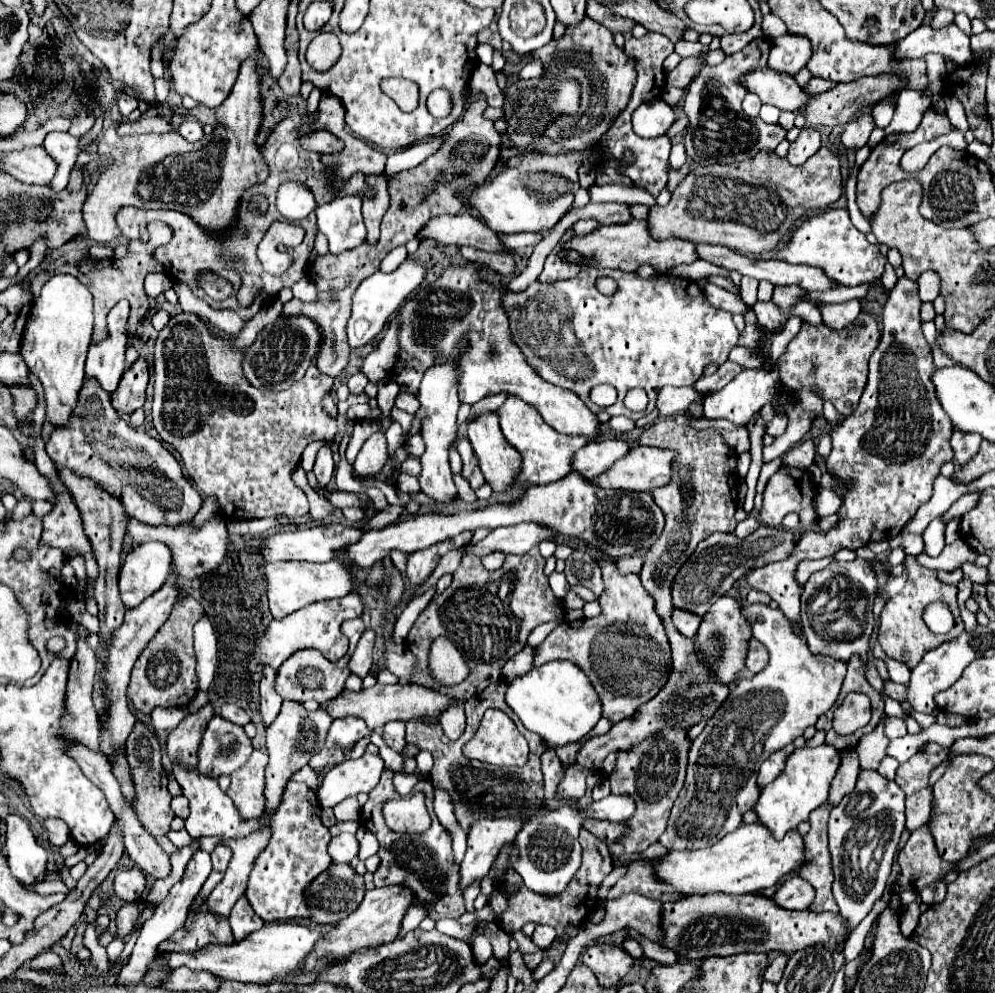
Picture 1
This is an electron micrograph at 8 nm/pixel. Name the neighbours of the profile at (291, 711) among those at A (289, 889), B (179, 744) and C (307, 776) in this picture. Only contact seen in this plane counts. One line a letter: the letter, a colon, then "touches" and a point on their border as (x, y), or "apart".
A: touches (281, 798)
B: apart
C: touches (296, 770)

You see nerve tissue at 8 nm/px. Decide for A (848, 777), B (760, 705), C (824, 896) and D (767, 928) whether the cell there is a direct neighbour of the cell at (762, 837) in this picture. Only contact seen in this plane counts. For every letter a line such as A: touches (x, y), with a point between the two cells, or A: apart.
A: apart
B: touches (707, 845)
C: touches (804, 855)
D: touches (723, 892)

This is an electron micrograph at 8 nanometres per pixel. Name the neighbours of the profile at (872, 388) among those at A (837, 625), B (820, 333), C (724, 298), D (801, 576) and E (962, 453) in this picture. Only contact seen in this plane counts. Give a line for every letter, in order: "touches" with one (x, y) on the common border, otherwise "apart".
A: touches (799, 603)
B: touches (868, 370)
C: apart
D: touches (801, 561)
E: touches (950, 445)

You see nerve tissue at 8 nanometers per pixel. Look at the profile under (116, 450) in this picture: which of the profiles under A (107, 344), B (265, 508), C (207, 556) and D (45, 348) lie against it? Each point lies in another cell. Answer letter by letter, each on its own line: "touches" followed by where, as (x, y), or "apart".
A: touches (98, 383)
B: touches (193, 483)
C: touches (158, 525)
D: touches (74, 405)

